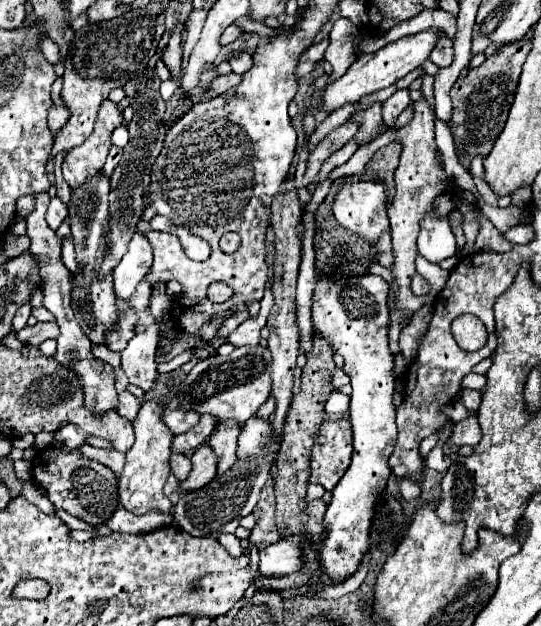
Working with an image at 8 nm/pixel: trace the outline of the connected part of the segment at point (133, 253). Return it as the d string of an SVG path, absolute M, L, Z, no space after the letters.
M135 232L129 250L125 252L123 260L113 270L113 288L115 298L119 302L127 302L131 294L135 292L137 284L145 278L153 264L153 252L149 242L141 236L141 232Z

